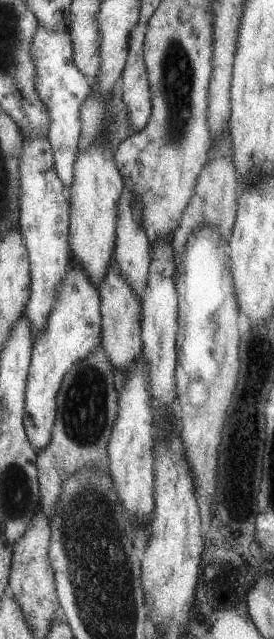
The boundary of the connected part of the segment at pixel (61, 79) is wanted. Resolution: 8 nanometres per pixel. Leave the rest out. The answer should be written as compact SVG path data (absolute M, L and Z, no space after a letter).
M38 23L29 46L29 53L34 63L34 88L49 114L46 138L52 149L53 165L57 177L67 189L72 180L73 162L78 151L80 132L78 111L90 93L90 85L74 66L72 43L67 29L54 32L46 30Z

